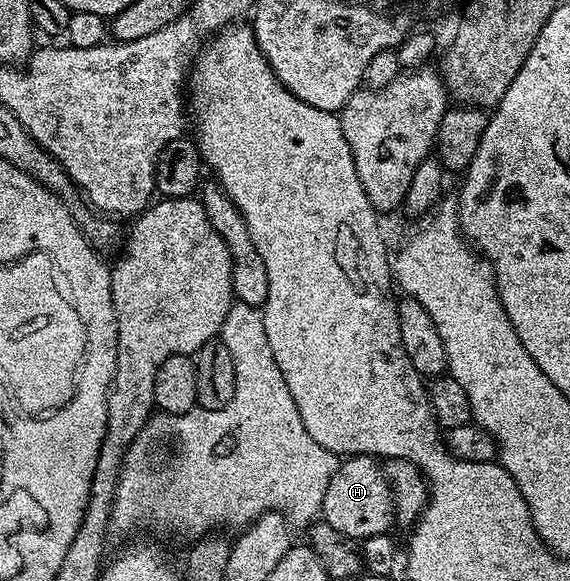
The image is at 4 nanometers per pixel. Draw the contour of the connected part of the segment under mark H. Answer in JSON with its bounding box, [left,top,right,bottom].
[318,454,394,540]

